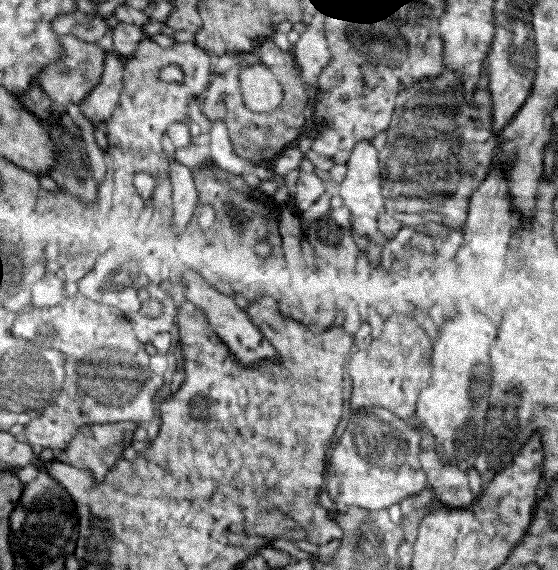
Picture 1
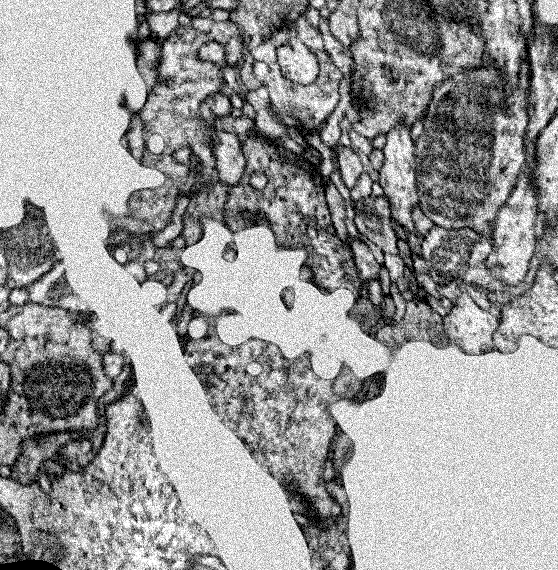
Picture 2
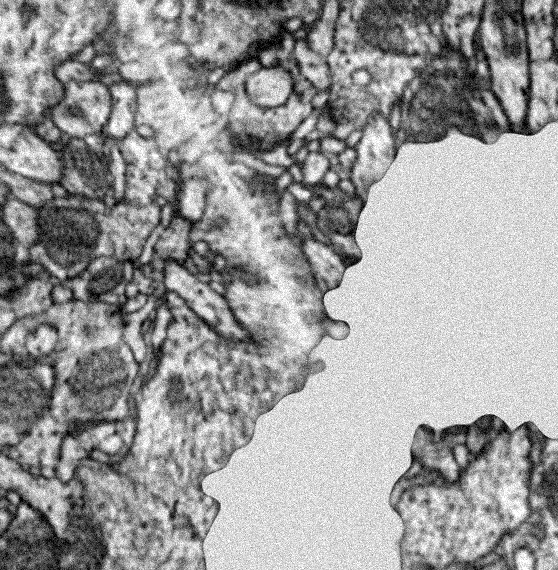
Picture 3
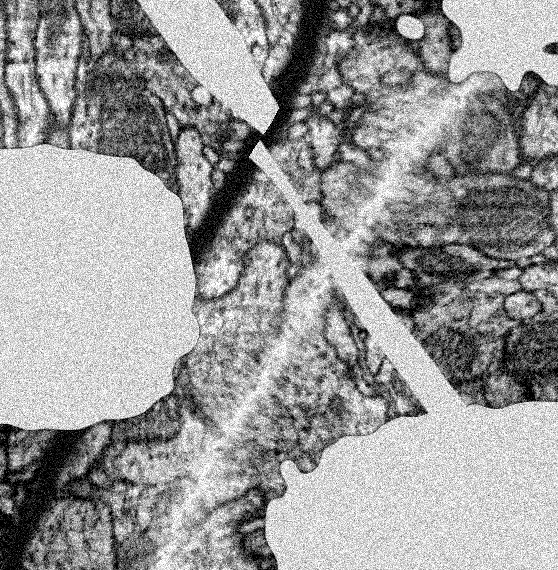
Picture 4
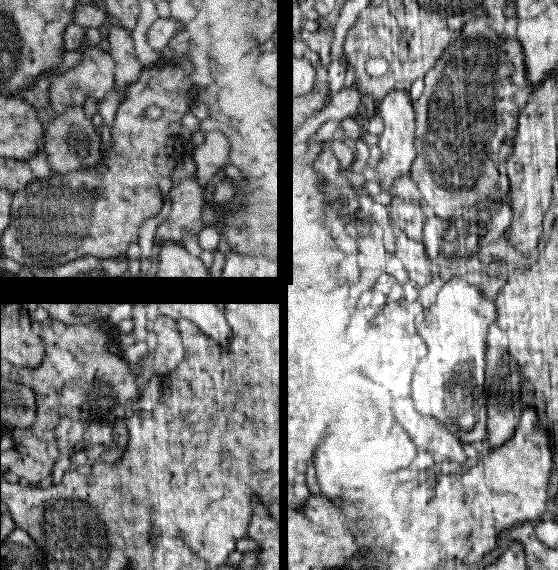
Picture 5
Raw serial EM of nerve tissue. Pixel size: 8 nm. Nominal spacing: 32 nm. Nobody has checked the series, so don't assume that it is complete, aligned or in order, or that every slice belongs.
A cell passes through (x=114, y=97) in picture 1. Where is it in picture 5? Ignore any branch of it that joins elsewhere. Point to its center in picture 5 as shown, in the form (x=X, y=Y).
(x=129, y=69)

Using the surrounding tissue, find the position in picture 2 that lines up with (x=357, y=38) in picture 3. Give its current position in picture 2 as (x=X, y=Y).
(x=381, y=27)

